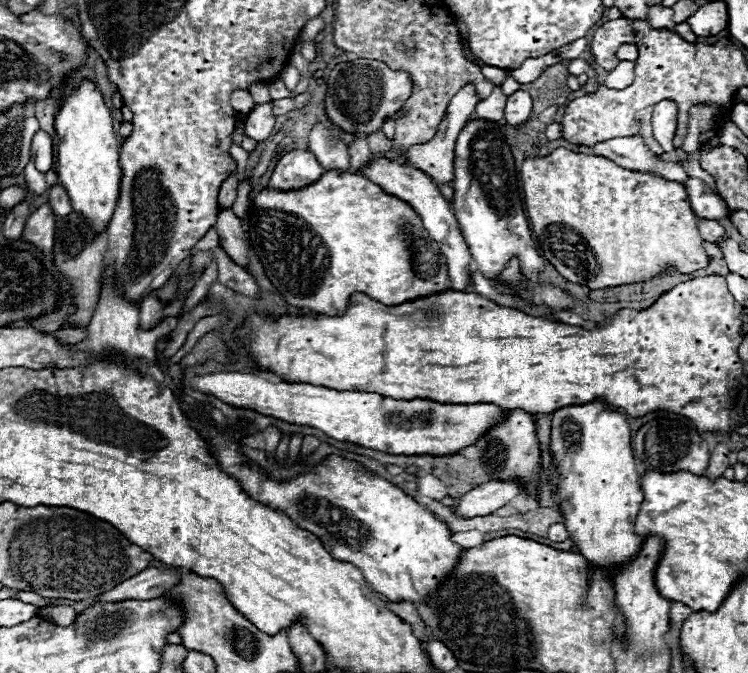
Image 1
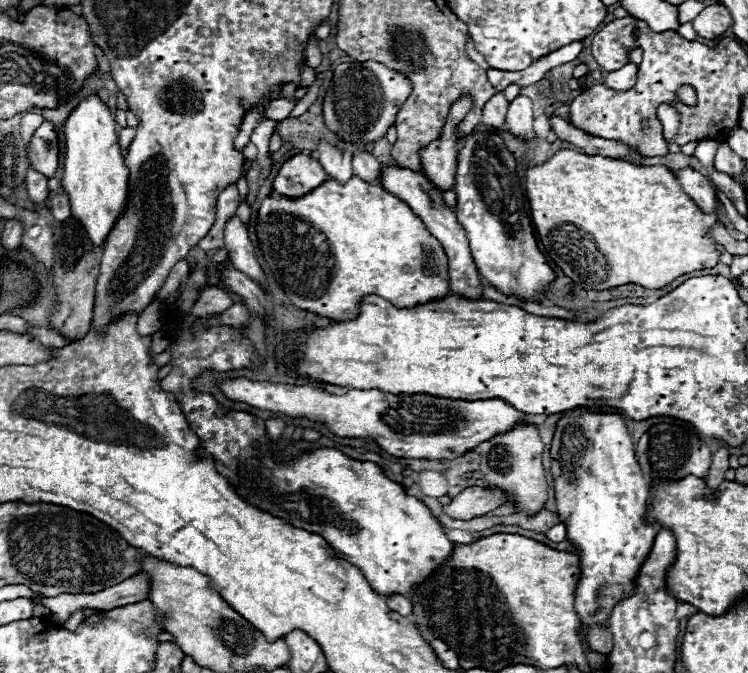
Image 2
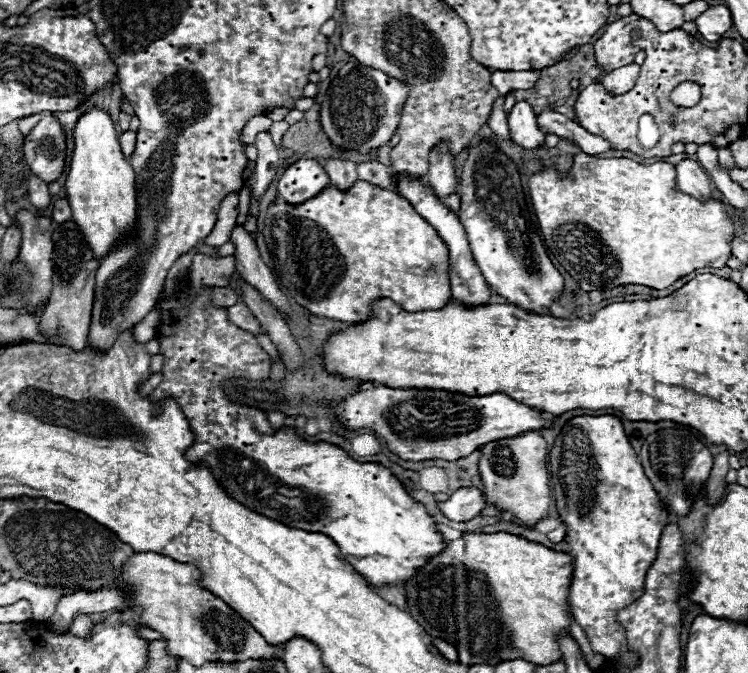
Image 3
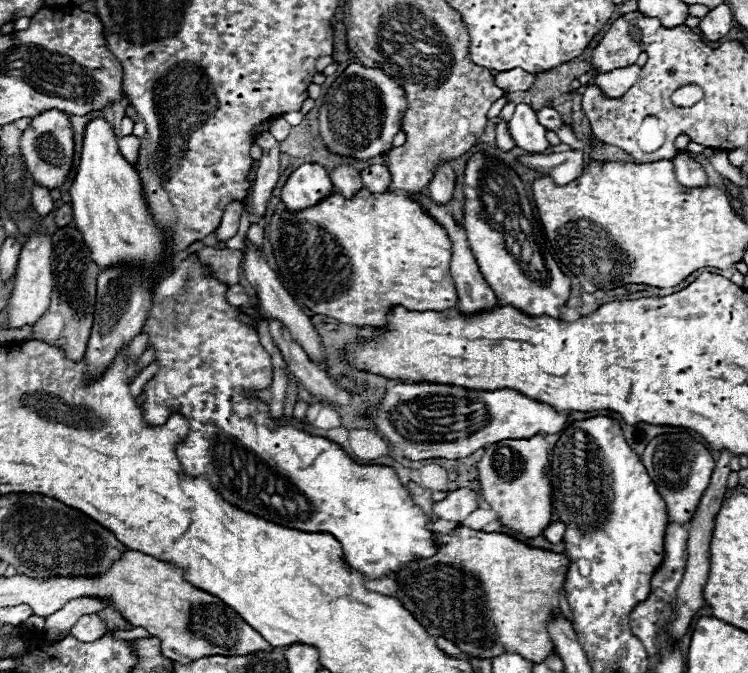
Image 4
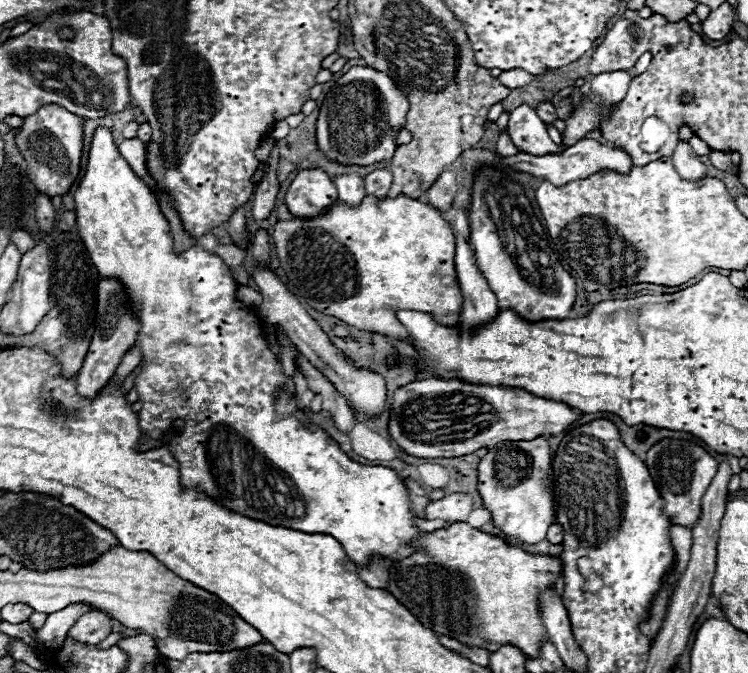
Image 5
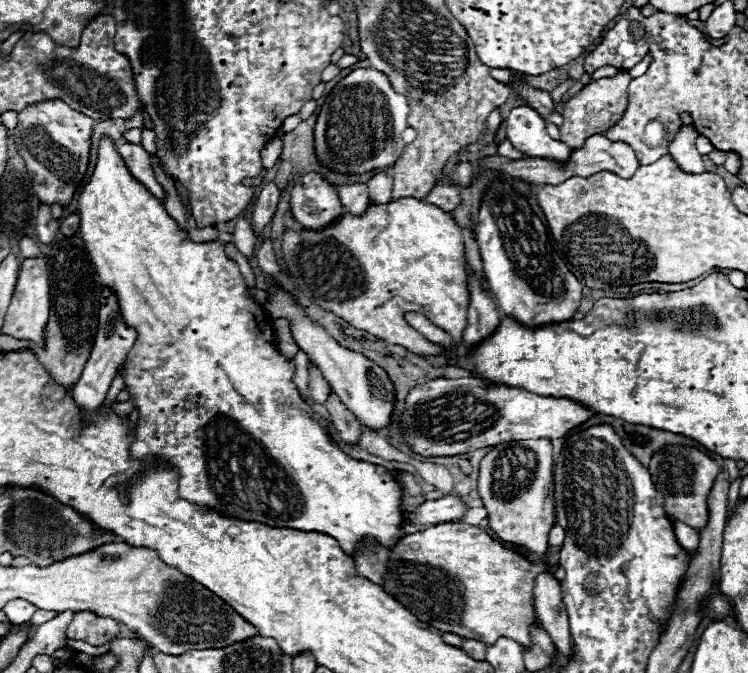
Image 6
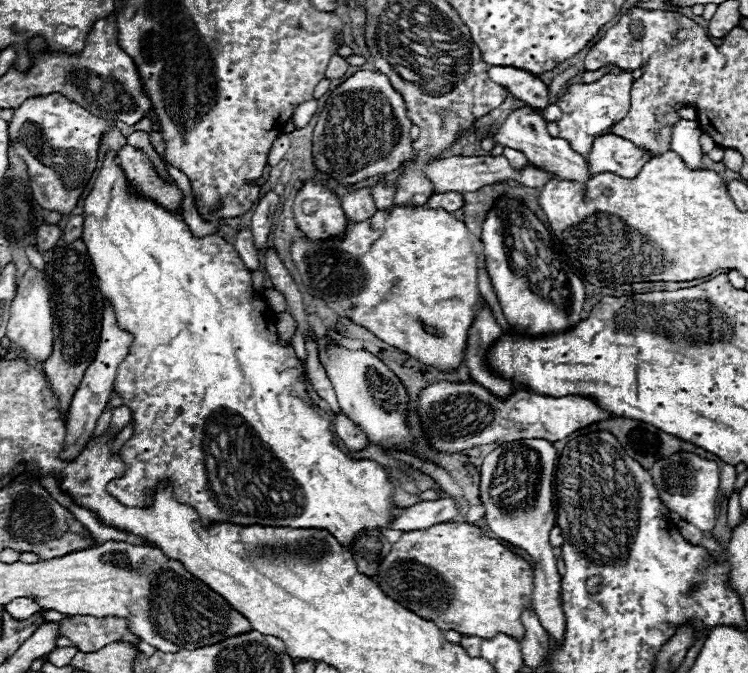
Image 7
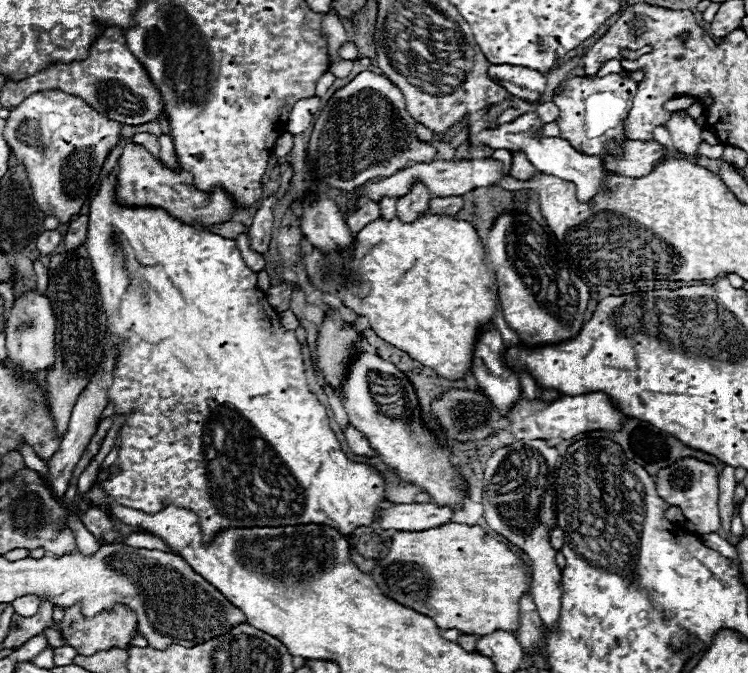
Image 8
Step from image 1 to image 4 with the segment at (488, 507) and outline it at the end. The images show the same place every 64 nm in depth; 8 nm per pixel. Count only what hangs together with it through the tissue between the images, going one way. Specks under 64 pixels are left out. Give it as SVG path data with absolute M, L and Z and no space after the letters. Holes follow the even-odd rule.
M460 488L448 494L448 498L440 500L434 504L434 514L442 520L452 520L462 524L468 514L472 514L474 510L478 510L478 492L468 490L468 488Z

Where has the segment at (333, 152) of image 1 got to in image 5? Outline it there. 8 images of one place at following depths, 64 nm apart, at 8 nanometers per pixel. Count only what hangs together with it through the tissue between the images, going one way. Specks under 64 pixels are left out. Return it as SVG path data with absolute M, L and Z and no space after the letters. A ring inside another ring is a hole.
M354 172L336 176L334 186L336 186L336 190L338 190L338 198L344 200L344 202L350 204L350 206L358 204L358 202L366 196L364 180L362 180L358 174L354 174Z

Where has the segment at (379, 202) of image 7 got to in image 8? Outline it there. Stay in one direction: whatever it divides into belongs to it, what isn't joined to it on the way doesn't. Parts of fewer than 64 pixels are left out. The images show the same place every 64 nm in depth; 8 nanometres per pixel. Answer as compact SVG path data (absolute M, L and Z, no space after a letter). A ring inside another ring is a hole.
M384 196L384 198L378 202L378 206L380 206L380 212L382 212L382 216L384 216L386 220L390 220L390 218L396 216L396 198Z

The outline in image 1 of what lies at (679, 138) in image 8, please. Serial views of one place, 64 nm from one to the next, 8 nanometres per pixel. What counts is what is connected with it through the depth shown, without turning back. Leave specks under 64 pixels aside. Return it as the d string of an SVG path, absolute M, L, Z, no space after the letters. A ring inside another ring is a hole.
M688 178L686 190L688 190L692 212L698 218L720 222L722 218L728 218L730 216L730 210L726 208L726 204L716 194L712 194L712 190L702 180Z

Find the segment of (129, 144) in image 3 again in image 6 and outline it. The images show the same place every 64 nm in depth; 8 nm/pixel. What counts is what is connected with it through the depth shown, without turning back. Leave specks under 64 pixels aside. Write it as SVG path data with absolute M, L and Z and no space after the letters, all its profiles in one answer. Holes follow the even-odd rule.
M130 142L120 144L118 146L118 154L122 156L122 160L124 160L126 168L130 170L130 174L140 184L144 184L158 200L162 200L164 198L164 190L158 184L158 180L154 178L154 172L152 172L152 166L150 166L150 154L140 144L130 144Z

